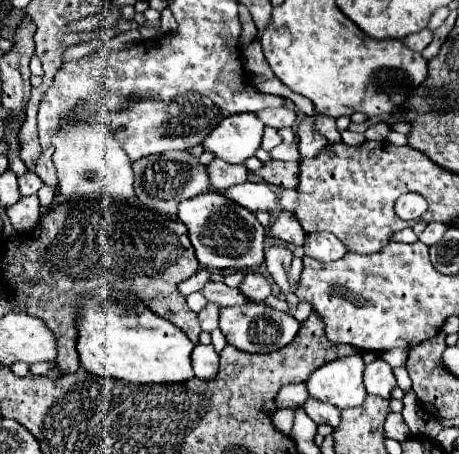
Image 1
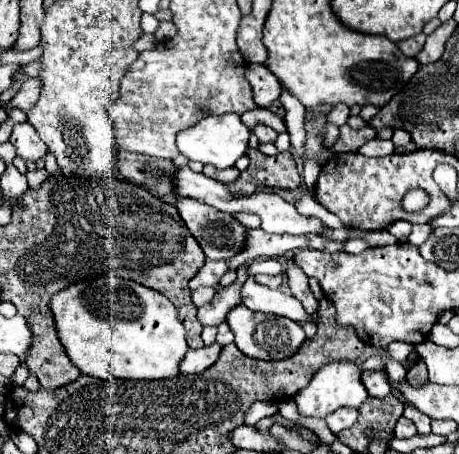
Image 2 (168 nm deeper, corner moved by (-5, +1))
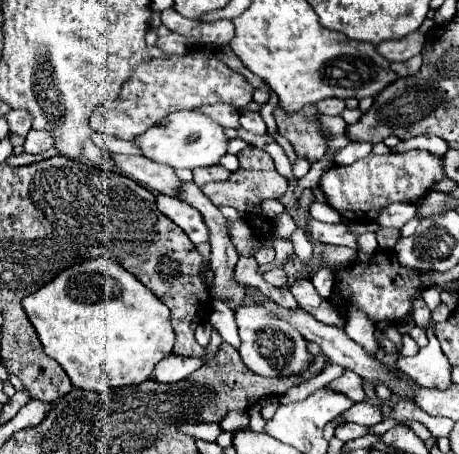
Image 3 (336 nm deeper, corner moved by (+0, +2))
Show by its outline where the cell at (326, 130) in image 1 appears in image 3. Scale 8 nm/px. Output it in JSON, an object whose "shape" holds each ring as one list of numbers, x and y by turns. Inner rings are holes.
{"shape":[[326,98,326,100,318,102,316,108,318,108,320,114,336,116,336,114,342,114,342,110,344,110,346,106,344,106,344,100,338,100,338,98]]}

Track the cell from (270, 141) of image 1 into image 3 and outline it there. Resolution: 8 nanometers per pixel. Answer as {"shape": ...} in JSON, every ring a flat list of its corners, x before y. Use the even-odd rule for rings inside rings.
{"shape":[[244,112,240,116,240,124,242,124,244,130,248,130,252,134,258,134,258,136,268,134,268,126,264,124,264,120,262,120,262,116,258,112]]}

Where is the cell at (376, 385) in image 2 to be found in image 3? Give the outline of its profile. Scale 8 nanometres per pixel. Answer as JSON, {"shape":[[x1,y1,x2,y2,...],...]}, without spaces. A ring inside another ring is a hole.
{"shape":[[346,370,340,378,336,378,334,382,330,382,328,386,332,390,338,390,342,394,346,394,348,398,352,398,354,402,362,402,366,398,364,388,362,388,362,378,358,378,358,374,354,374,352,370]]}

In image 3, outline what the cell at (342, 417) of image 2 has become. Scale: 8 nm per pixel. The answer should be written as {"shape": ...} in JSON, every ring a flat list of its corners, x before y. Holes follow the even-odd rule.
{"shape":[[360,402,360,404,354,404,350,410,346,410,342,414,342,418,346,422,354,422,354,424,360,424,360,426,374,426,378,422,384,420,380,408,372,402]]}

